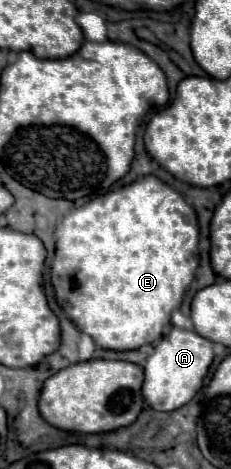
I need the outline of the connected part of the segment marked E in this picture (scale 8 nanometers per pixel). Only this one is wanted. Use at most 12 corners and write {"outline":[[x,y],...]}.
{"outline":[[154,175],[56,227],[58,301],[112,351],[162,337],[198,215]]}

